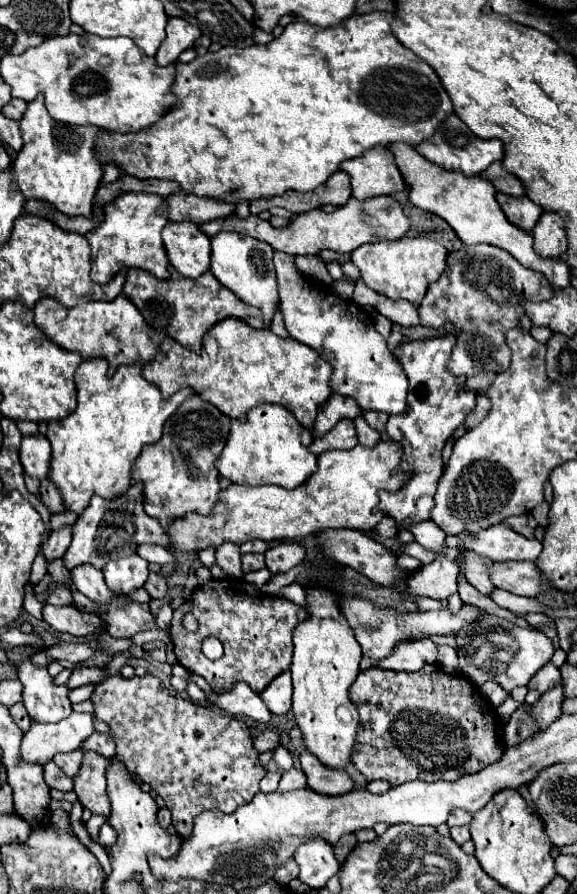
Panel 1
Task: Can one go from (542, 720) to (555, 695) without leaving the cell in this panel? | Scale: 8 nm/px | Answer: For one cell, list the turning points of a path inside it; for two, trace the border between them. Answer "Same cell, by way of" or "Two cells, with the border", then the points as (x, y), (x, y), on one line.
Same cell, by way of (545, 707)

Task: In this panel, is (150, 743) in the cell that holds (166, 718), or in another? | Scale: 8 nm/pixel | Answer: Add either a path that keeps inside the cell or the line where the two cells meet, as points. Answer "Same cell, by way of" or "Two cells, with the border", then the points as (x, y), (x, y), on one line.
Same cell, by way of (168, 733), (150, 745)

